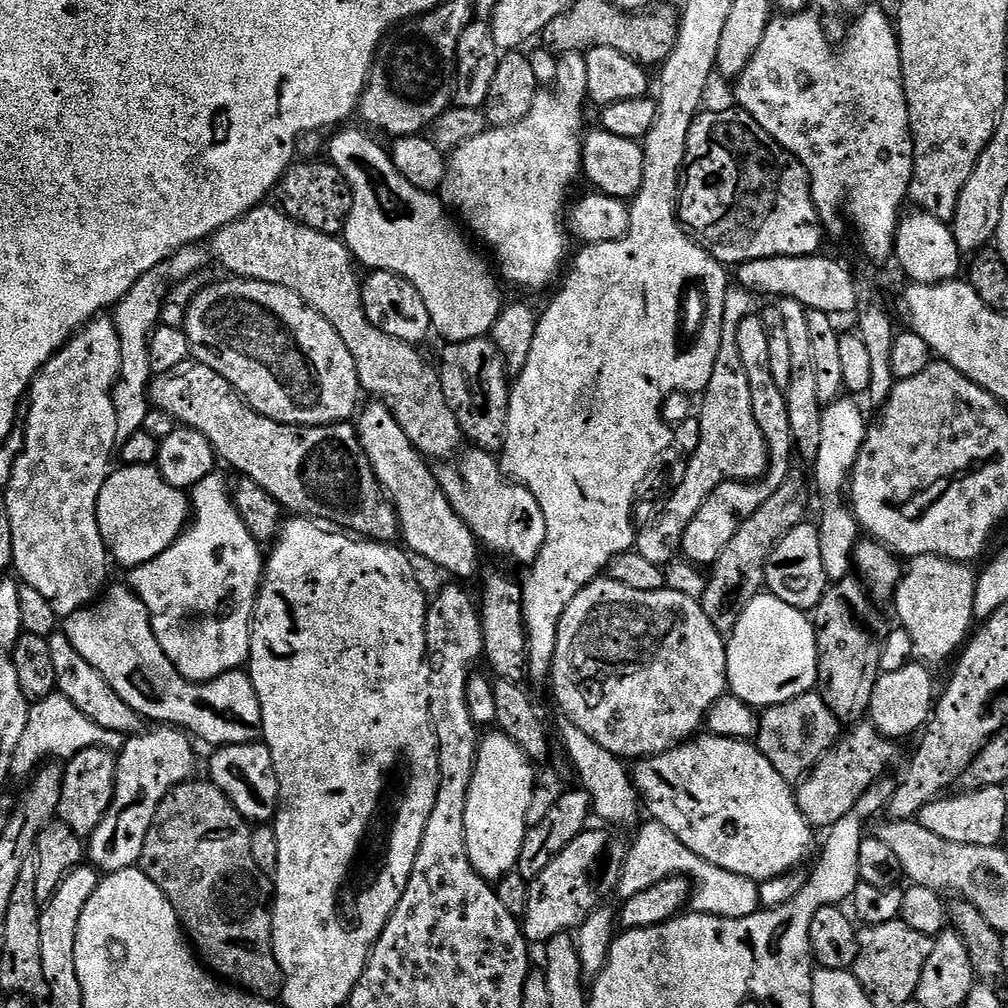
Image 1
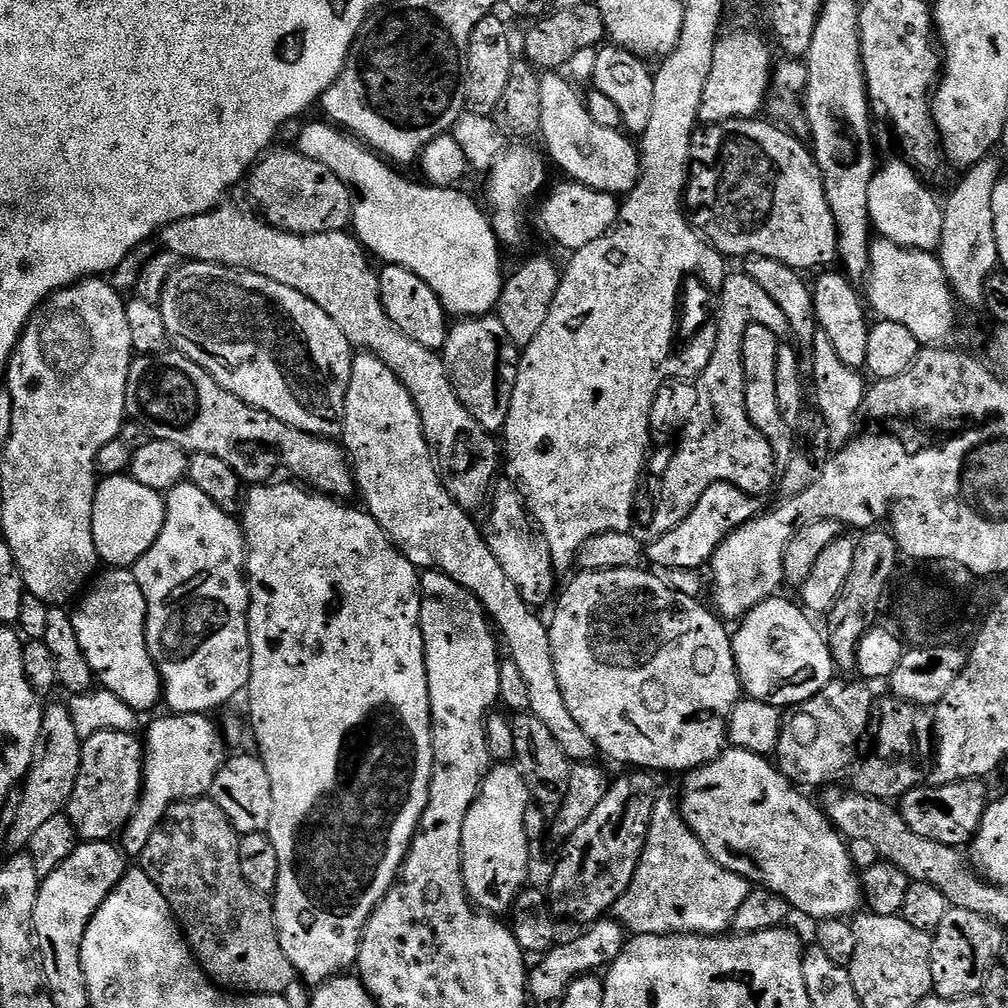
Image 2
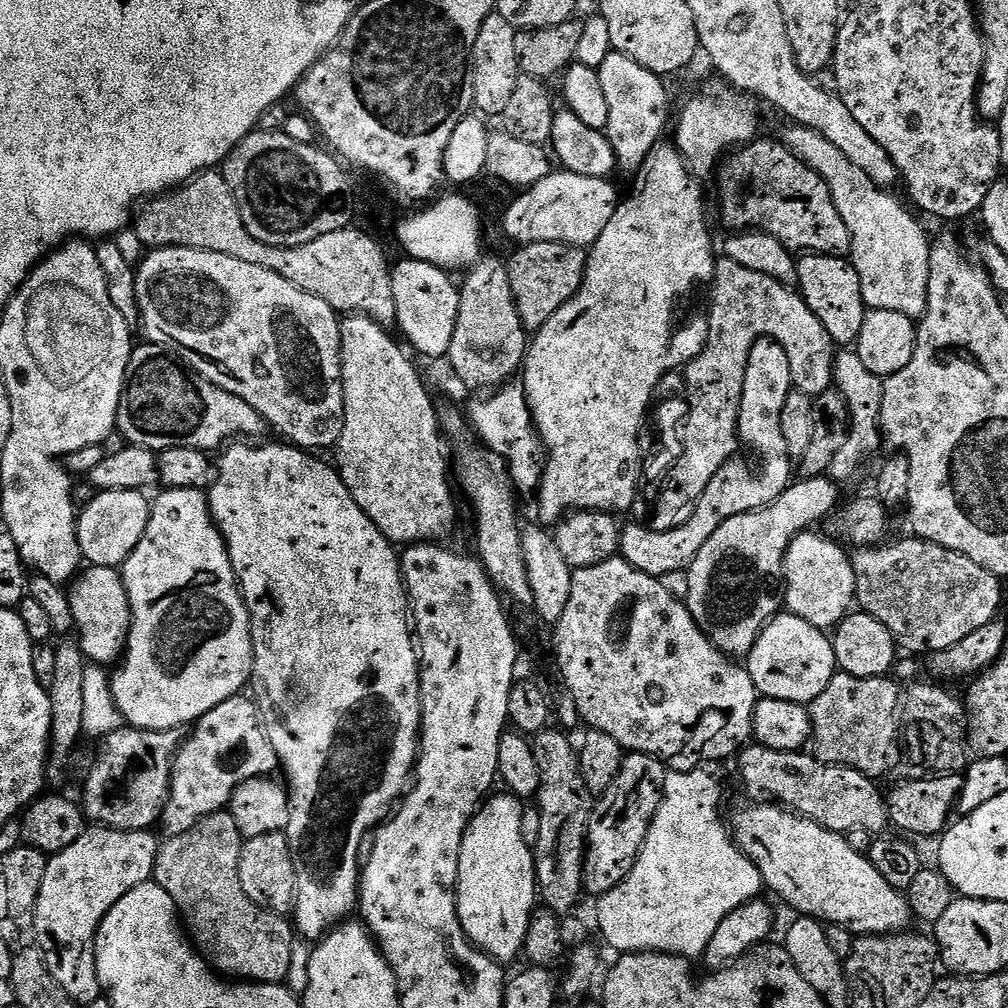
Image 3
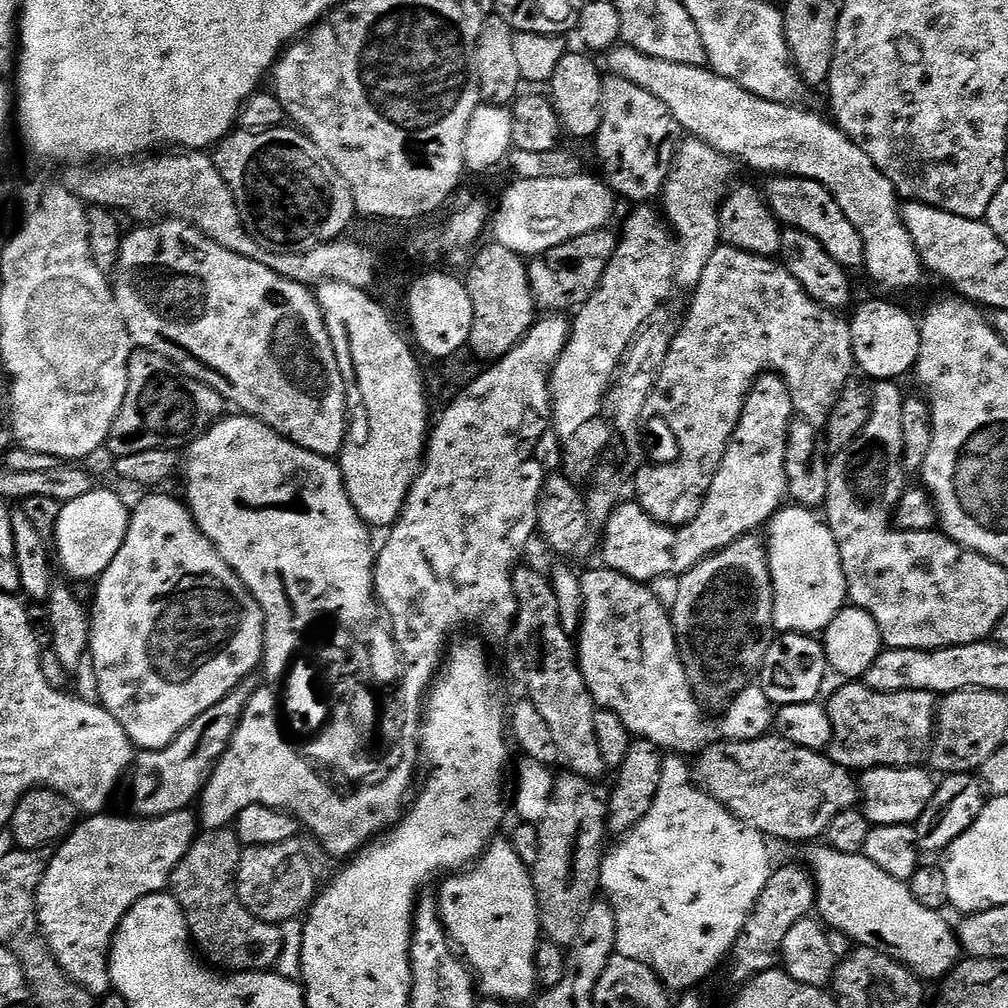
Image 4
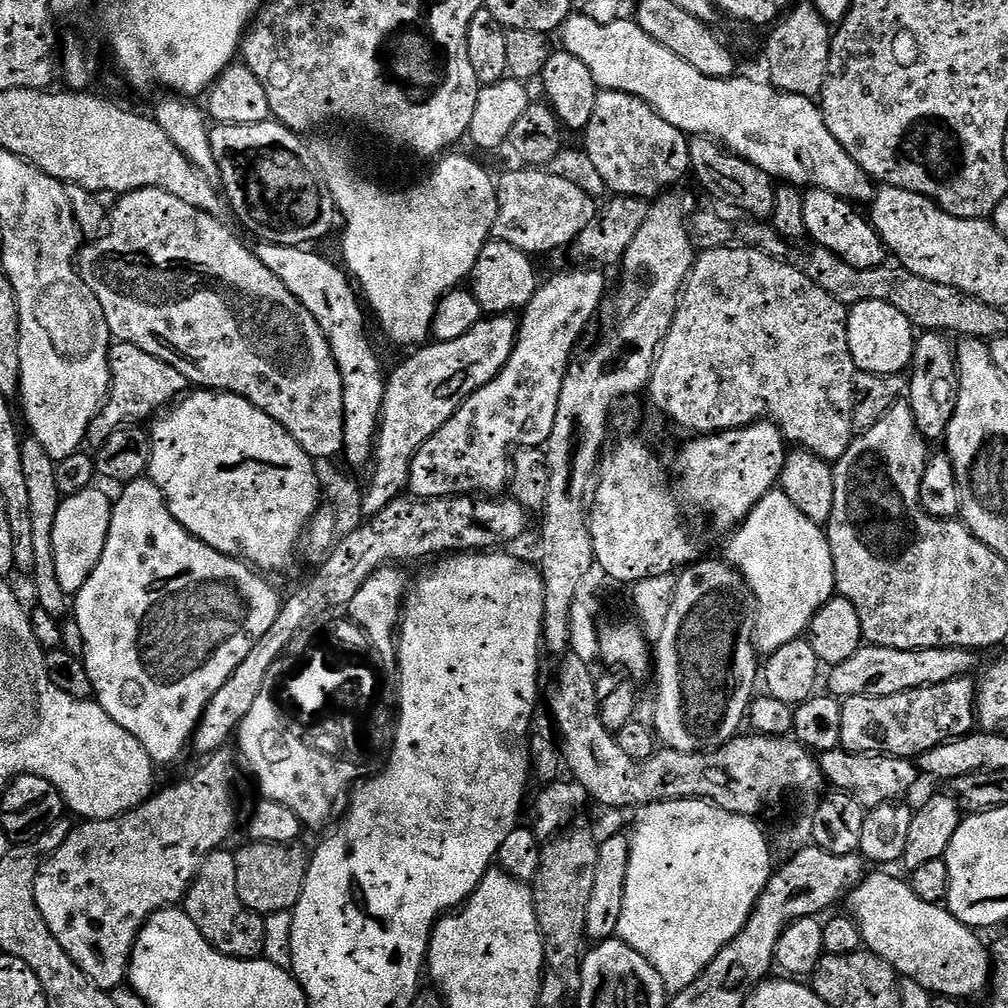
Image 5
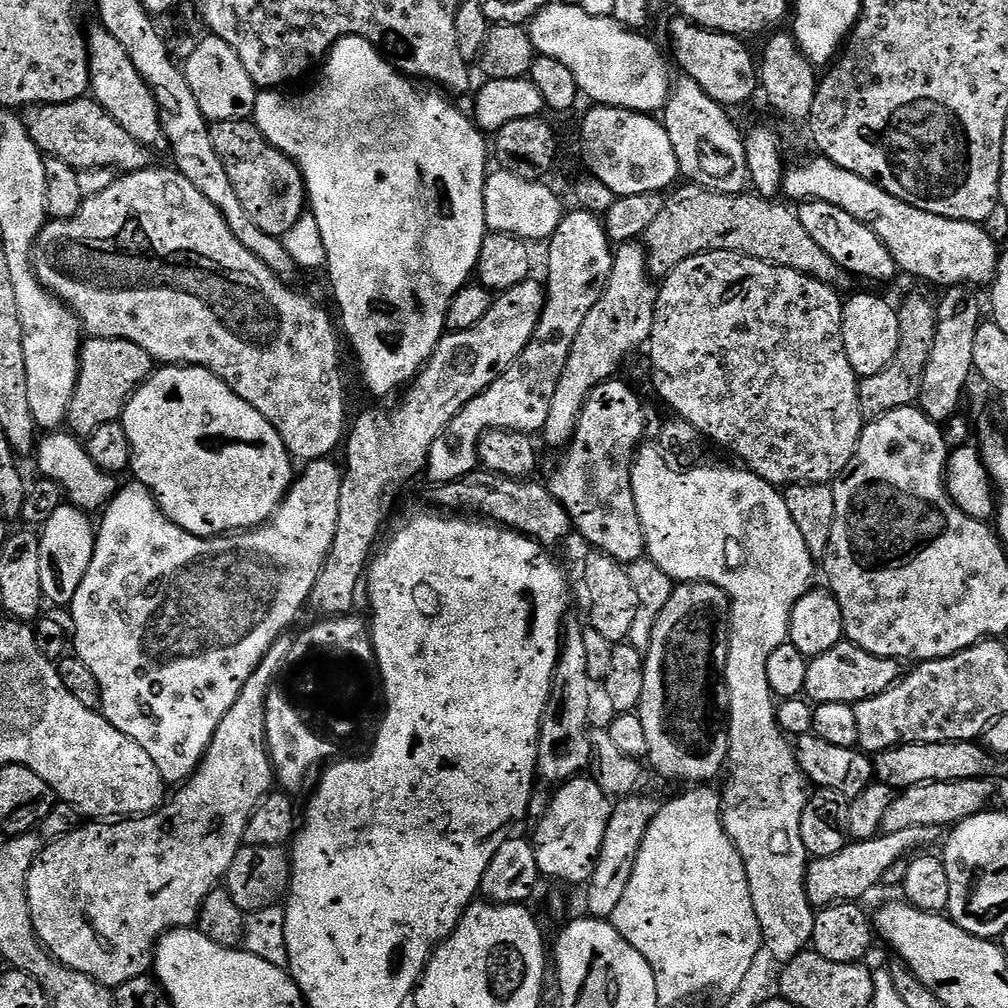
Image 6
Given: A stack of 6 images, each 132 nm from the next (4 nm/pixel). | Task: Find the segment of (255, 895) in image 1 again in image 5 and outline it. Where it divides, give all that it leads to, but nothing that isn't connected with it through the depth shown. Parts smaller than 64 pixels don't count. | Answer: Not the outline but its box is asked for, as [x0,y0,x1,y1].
[182,850,264,960]

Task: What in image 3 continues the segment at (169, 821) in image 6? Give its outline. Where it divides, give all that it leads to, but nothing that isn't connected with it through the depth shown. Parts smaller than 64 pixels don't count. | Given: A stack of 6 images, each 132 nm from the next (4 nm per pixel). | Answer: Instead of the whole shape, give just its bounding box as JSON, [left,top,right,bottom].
[36,826,161,1006]

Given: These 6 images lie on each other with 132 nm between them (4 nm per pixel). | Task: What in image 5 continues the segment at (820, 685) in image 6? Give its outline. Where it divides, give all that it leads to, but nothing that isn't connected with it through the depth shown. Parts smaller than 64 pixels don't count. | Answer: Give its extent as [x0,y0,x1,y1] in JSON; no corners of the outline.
[827,646,980,698]

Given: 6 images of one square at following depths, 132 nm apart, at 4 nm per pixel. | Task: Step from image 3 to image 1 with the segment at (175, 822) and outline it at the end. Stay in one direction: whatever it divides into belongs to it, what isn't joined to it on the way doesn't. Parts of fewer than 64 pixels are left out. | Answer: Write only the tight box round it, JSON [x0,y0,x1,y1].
[86,726,196,874]

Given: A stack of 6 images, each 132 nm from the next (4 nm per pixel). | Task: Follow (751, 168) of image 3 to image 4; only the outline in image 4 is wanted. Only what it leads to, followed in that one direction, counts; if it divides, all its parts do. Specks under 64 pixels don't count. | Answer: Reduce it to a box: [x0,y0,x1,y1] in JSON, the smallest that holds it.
[762,175,864,270]

